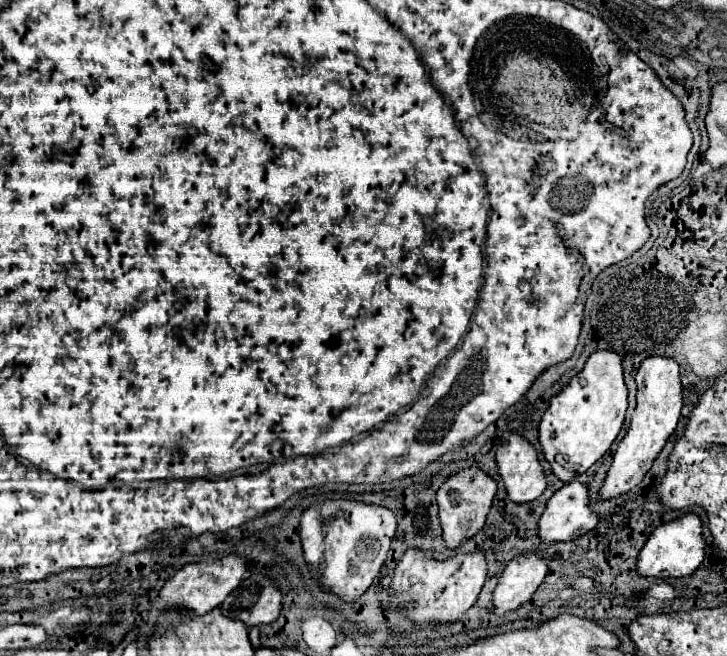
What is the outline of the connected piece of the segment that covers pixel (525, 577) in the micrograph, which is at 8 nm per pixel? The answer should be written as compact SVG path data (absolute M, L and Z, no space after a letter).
M523 552L511 560L493 590L495 614L505 616L531 600L545 576L547 562L533 552Z

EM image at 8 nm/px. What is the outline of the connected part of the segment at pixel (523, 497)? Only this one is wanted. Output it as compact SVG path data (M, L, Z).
M517 432L505 434L495 454L497 472L507 490L507 498L515 504L533 502L545 490L545 474L535 448Z

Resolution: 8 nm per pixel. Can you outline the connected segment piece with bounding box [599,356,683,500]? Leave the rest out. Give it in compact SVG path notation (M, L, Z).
M651 356L647 358L635 380L637 380L637 406L631 416L631 424L627 428L625 438L619 442L611 468L605 476L605 482L599 490L601 500L611 500L617 496L627 494L631 488L635 488L643 476L649 472L653 460L669 440L669 436L675 432L679 414L681 414L681 380L679 380L679 366L671 358L661 358L661 356Z

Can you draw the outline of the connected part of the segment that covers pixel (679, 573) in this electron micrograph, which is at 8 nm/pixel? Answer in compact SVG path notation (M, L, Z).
M685 514L685 516L653 530L647 544L639 552L637 574L639 576L655 576L655 578L691 576L703 562L703 554L705 554L703 550L705 550L705 540L701 534L701 520L695 514Z

